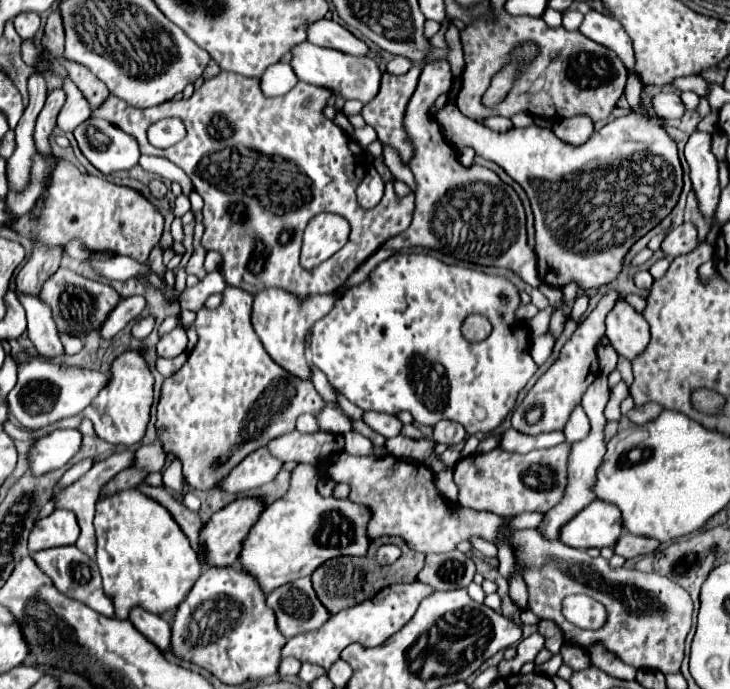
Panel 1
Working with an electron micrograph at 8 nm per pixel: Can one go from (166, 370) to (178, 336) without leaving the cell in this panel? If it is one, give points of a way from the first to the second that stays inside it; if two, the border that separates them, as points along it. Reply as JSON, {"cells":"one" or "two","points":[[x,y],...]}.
{"cells":"two","points":[[158,357],[164,359],[173,359],[177,356],[180,356],[183,352],[186,351]]}

